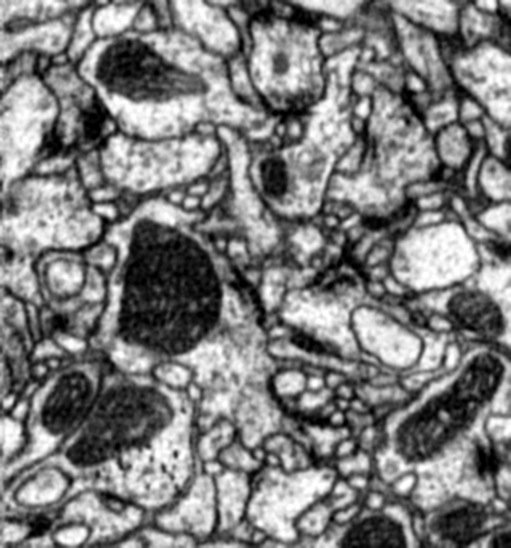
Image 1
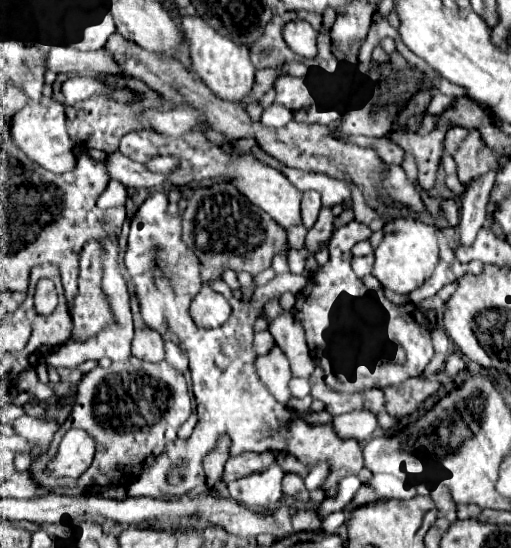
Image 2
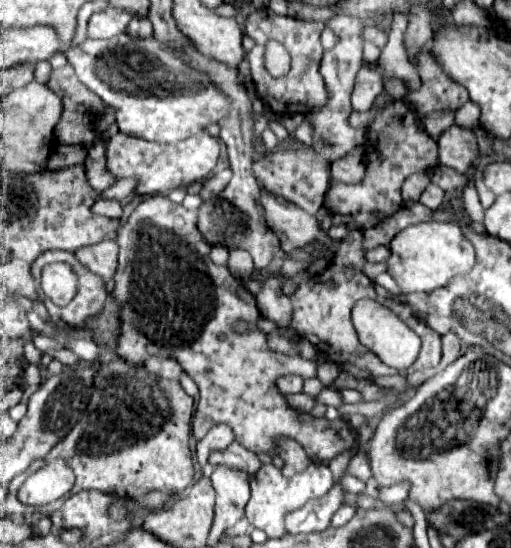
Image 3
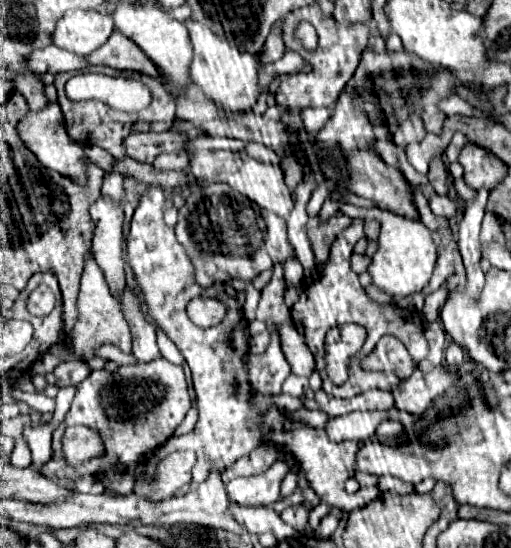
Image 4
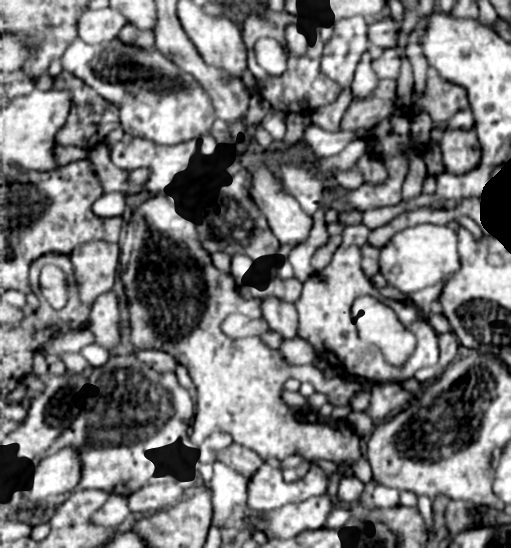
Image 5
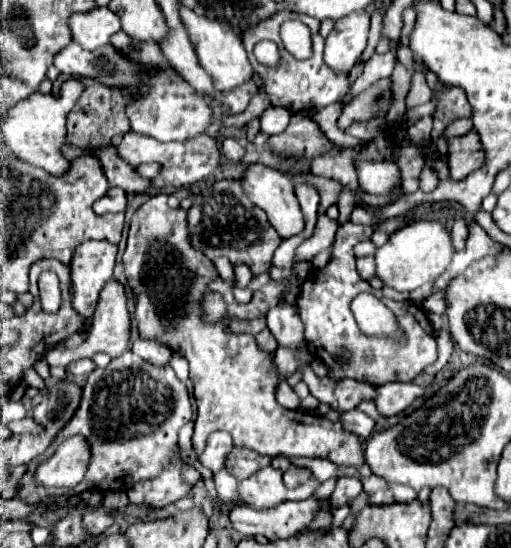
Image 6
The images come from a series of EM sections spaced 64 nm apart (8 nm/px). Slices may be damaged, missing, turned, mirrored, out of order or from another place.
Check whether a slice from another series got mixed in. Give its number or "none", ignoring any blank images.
none

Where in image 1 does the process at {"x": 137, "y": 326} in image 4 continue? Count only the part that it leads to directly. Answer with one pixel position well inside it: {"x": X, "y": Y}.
{"x": 171, "y": 373}

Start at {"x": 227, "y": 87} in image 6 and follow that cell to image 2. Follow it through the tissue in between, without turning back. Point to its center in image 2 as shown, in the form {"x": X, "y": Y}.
{"x": 224, "y": 66}

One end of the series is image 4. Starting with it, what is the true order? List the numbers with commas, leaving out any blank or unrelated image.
4, 2, 6, 5, 3, 1

